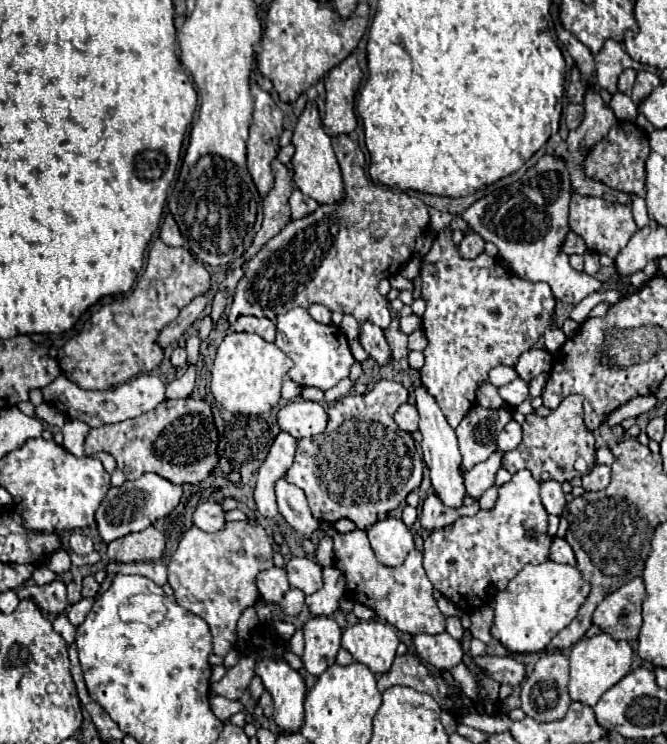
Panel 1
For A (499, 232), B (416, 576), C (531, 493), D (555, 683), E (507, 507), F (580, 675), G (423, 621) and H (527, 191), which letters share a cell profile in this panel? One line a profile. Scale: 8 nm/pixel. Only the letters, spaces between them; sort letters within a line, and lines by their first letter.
A H
B G
C E
D
F

